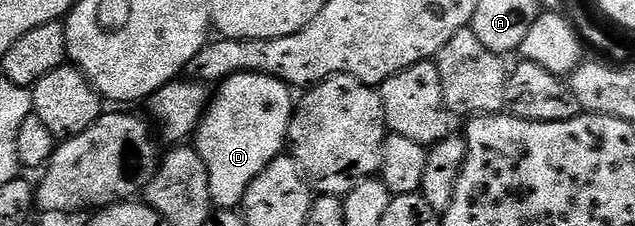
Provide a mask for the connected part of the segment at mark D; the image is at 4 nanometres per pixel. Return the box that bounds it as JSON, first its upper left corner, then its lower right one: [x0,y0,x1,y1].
[194,72,294,209]

